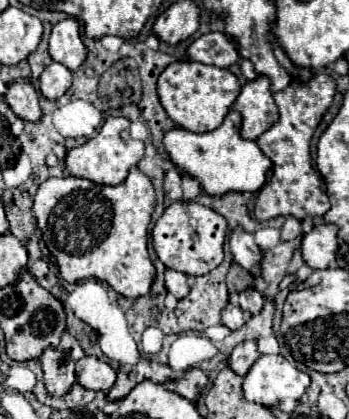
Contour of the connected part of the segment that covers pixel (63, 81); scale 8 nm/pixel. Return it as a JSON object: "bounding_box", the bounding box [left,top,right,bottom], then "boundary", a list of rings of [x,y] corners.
{"bounding_box":[41,62,71,100],"boundary":[[[53,62],[51,66],[47,66],[41,74],[41,94],[47,100],[57,100],[61,98],[71,86],[71,72],[63,66]]]}

